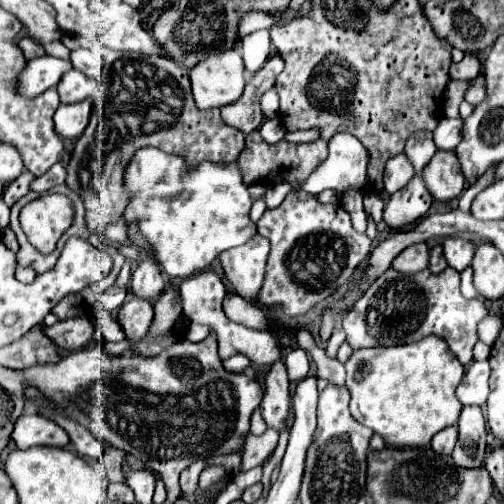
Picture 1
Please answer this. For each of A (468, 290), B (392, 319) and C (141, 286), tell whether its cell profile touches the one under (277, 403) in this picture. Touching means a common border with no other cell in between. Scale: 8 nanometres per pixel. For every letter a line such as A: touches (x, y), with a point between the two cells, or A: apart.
A: apart
B: apart
C: apart

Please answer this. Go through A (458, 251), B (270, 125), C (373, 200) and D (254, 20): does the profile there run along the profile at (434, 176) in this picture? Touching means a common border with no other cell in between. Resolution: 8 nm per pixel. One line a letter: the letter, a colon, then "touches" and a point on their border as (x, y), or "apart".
A: apart
B: apart
C: apart
D: apart

